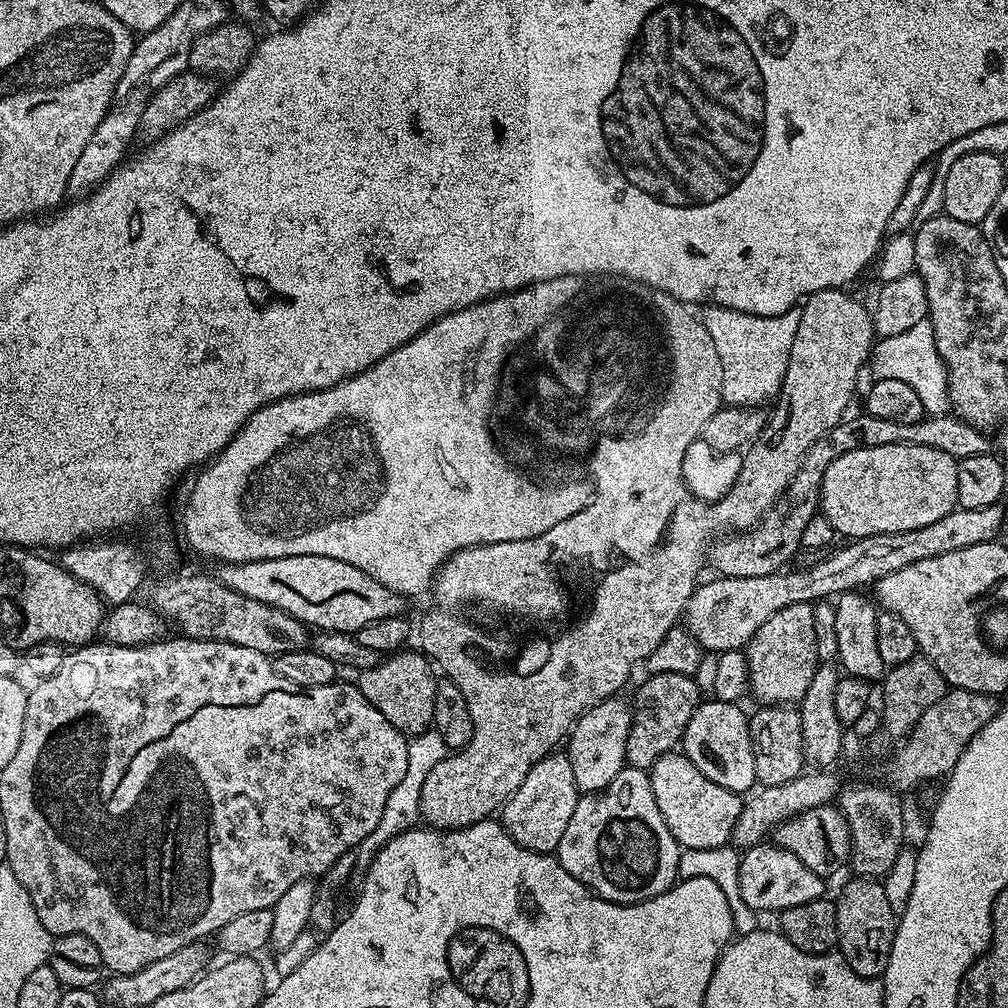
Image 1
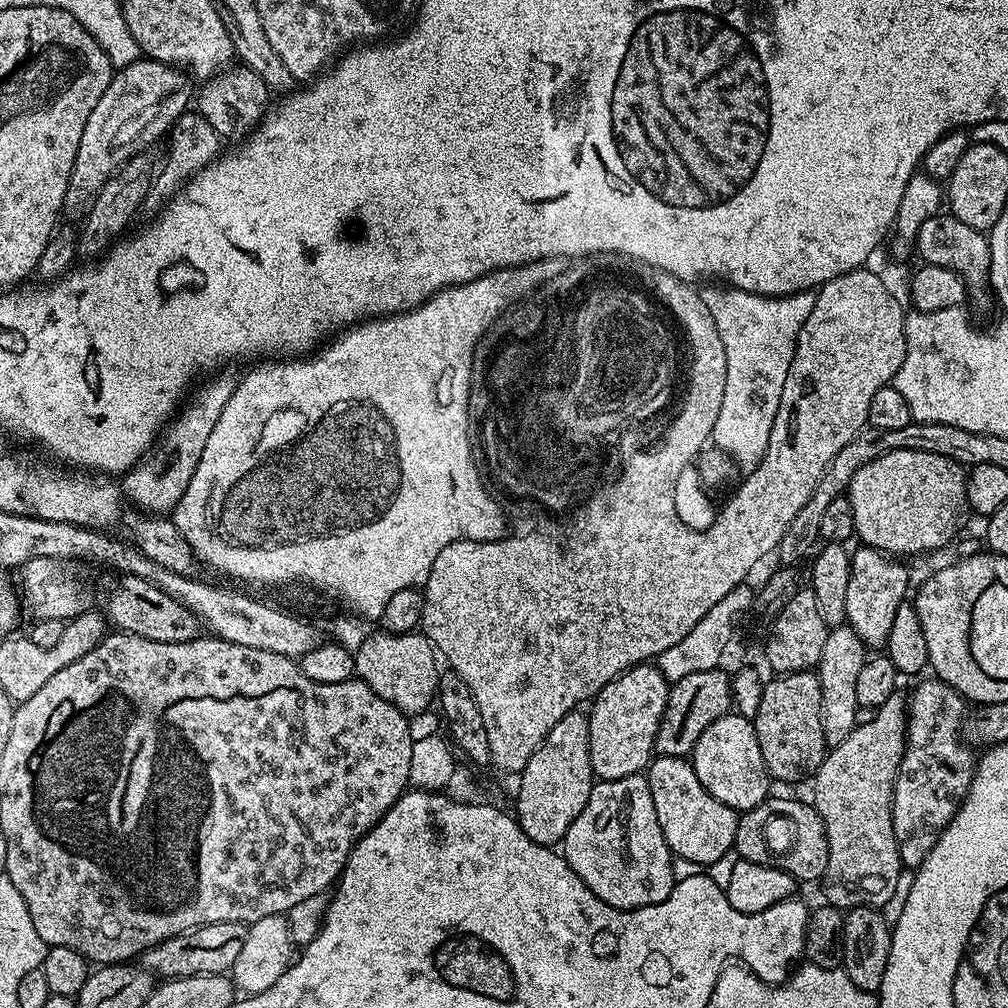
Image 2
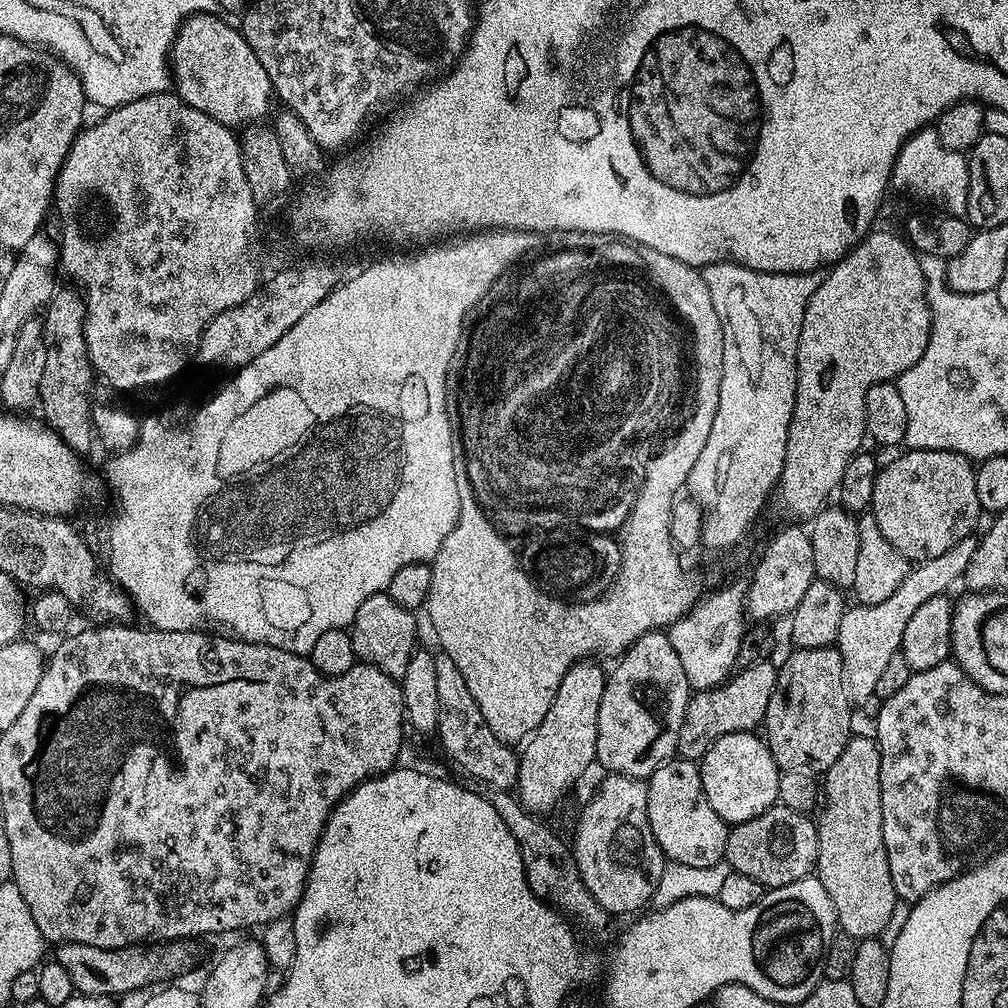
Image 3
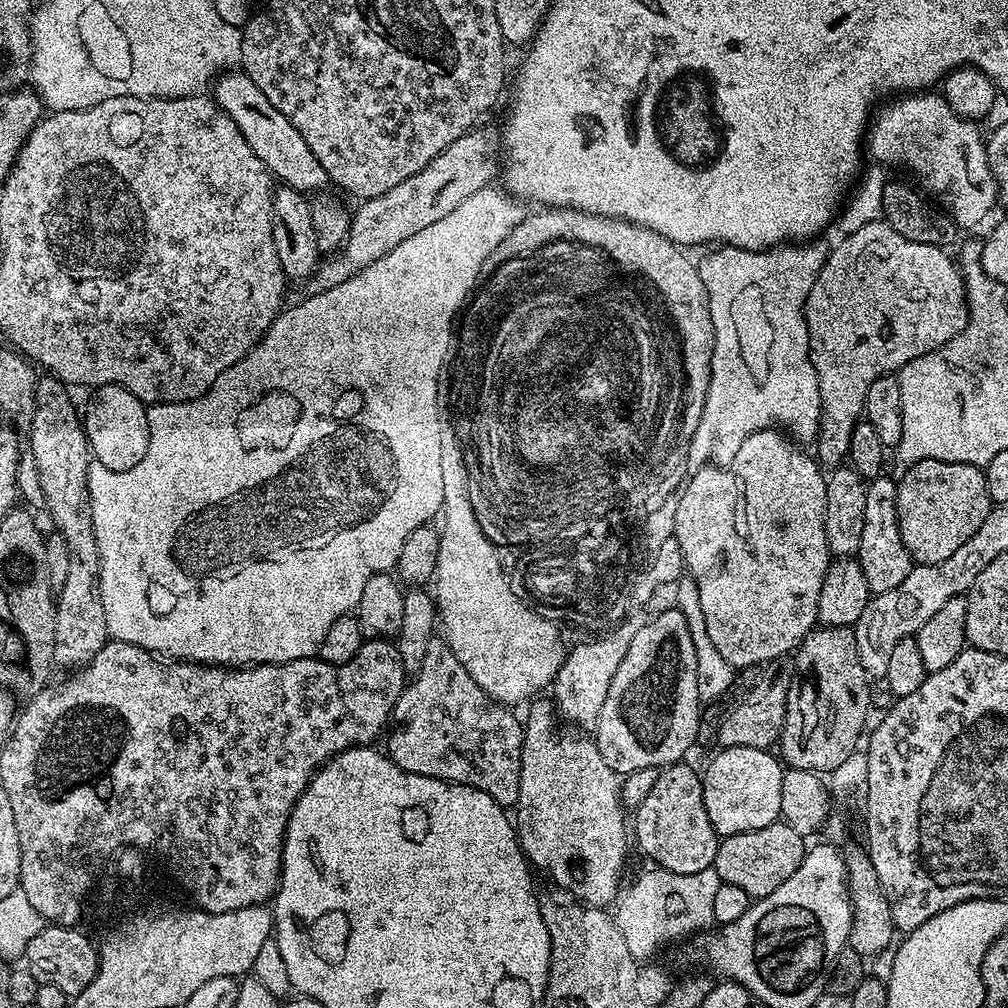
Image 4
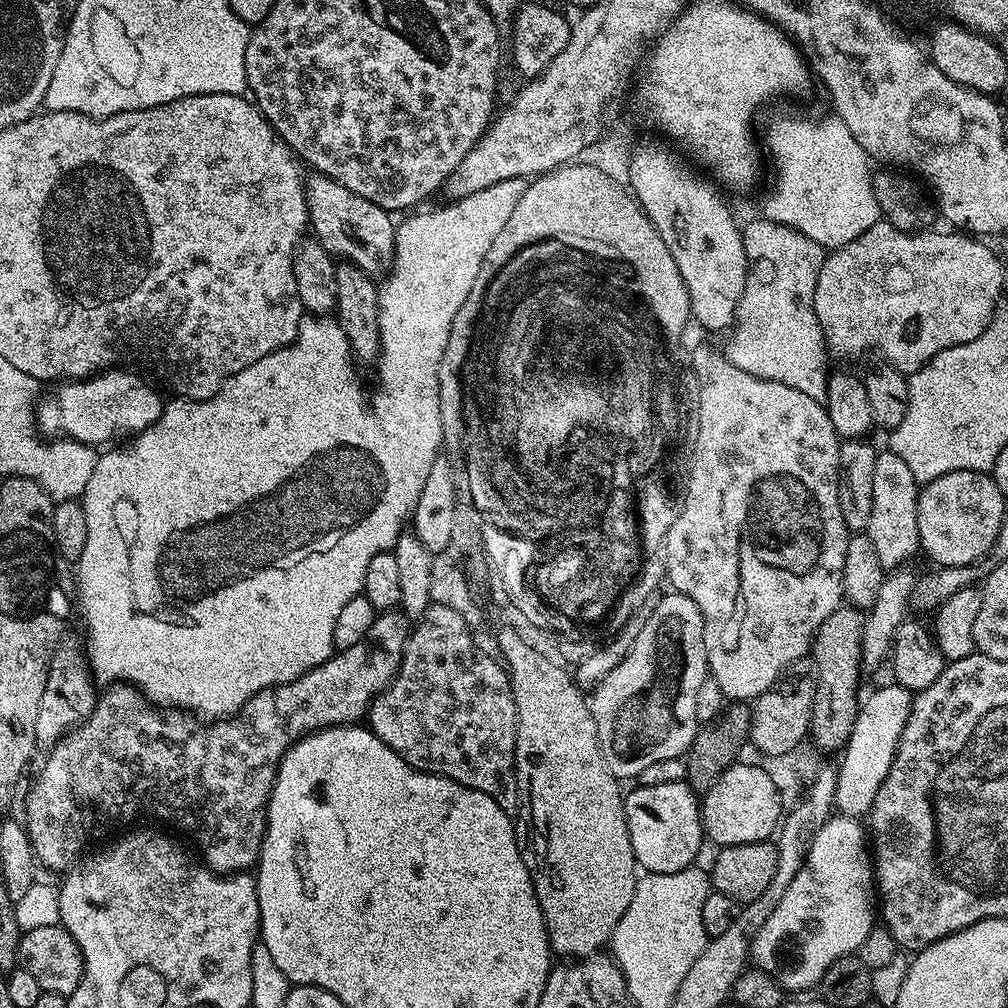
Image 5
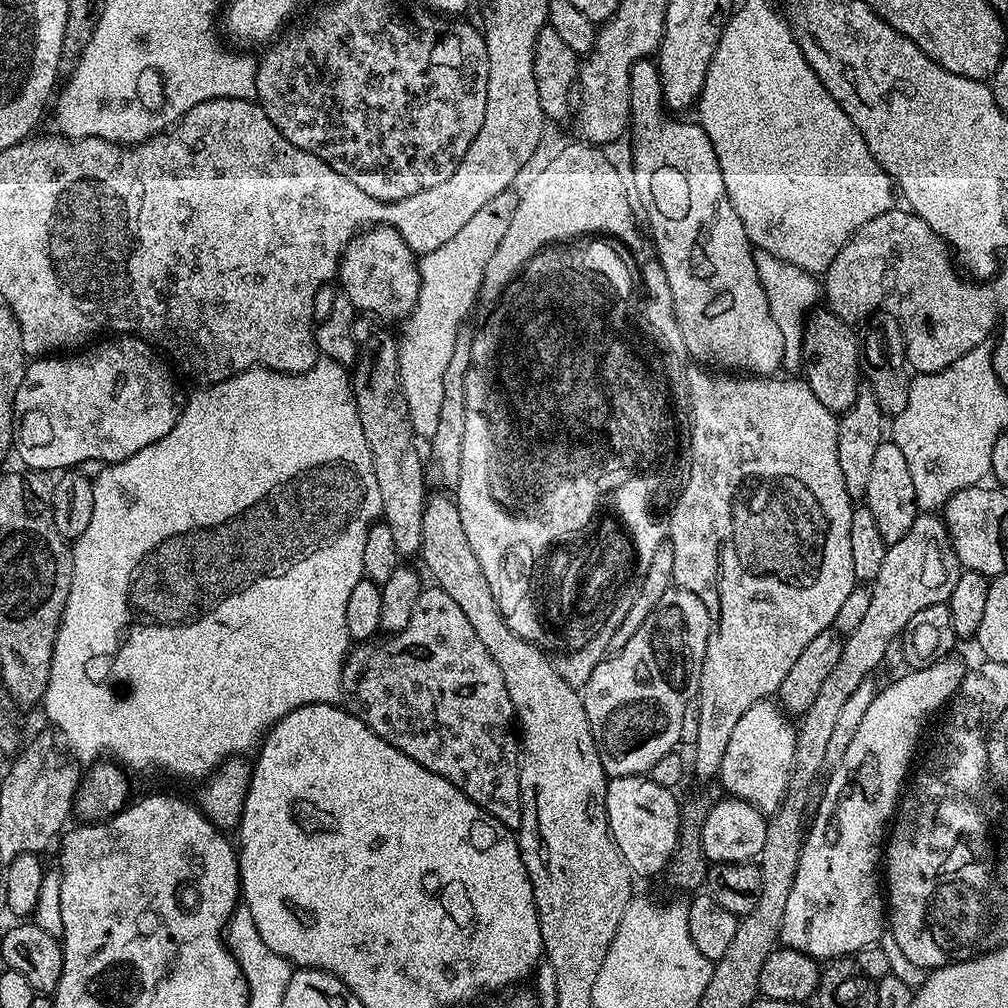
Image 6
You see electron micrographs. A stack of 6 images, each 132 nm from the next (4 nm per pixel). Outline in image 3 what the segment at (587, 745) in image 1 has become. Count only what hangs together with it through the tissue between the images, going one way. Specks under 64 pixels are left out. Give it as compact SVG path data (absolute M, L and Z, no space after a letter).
M664 630L647 632L645 636L635 640L615 664L616 669L607 673L602 690L602 706L598 706L596 759L599 767L608 768L604 770L617 776L647 778L659 764L676 756L678 730L682 726L682 718L690 699L686 670L682 670L678 653L674 651L674 646L670 646L670 638Z

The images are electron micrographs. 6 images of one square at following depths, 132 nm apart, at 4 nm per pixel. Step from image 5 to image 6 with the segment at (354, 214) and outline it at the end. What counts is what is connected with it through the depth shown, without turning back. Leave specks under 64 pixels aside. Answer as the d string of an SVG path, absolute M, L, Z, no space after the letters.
M384 224L365 228L344 247L340 255L339 287L350 298L357 313L367 314L377 321L403 322L414 310L420 289L420 266L417 253L406 246L402 234Z

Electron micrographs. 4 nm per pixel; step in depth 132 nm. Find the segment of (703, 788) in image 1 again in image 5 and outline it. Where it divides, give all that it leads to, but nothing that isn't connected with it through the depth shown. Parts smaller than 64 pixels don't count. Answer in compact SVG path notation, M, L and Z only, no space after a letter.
M683 779L662 782L658 786L640 784L633 792L624 792L624 813L626 826L630 830L630 846L634 846L636 863L645 873L674 874L697 863L696 855L700 847L706 844L700 806L697 793Z

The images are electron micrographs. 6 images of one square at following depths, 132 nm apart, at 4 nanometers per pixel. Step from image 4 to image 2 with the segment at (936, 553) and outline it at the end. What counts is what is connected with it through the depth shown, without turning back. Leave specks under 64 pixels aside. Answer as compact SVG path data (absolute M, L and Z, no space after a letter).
M894 450L874 458L874 462L866 462L848 483L846 495L850 510L854 510L855 535L858 540L860 536L859 543L893 558L946 547L959 534L964 519L970 516L965 469L950 458L942 458L942 454L926 454L922 450Z

